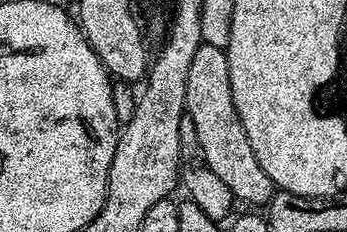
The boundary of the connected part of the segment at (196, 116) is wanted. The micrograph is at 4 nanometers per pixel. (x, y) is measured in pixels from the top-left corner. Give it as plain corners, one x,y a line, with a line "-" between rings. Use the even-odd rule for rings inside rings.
207,42
196,48
196,56
188,68
186,112
196,124
201,161
220,176
222,183
228,184
228,192
234,200
247,202
246,206
250,208
265,207
274,197
276,187
272,180
268,180
268,172
260,168
260,160
256,160
256,152
252,152
252,144
248,144
248,132
244,132
244,124
240,124
236,104
232,104
225,50
212,48

